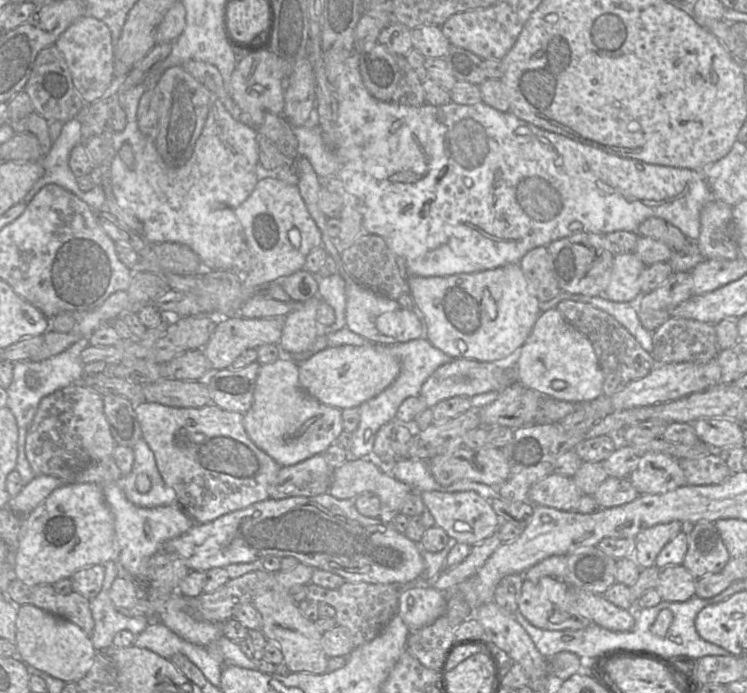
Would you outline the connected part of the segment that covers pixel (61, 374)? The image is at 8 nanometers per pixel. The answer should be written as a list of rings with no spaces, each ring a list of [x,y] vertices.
[[[81,338],[65,351],[42,361],[23,360],[13,362],[13,379],[7,391],[7,407],[13,413],[18,427],[18,457],[15,470],[20,474],[23,486],[36,475],[33,472],[25,453],[27,431],[36,415],[40,401],[56,390],[82,381],[84,363],[81,352],[89,345],[89,338]]]

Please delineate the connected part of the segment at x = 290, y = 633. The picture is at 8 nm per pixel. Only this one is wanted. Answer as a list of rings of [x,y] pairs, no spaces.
[[[299,562],[289,571],[268,572],[268,578],[261,581],[261,588],[255,590],[252,605],[262,617],[261,631],[269,641],[276,643],[282,651],[284,663],[292,672],[322,674],[327,671],[329,657],[322,647],[322,635],[300,611],[298,604],[290,597],[289,590],[297,584],[308,585],[314,568]]]

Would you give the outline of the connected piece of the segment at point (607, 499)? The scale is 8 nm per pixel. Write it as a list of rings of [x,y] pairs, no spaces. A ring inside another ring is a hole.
[[[608,477],[592,495],[600,508],[629,503],[639,496],[628,477]]]

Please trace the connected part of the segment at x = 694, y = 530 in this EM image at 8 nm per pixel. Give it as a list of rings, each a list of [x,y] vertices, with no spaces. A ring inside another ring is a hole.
[[[699,521],[686,526],[688,549],[682,565],[696,579],[721,572],[731,557],[715,524]]]

